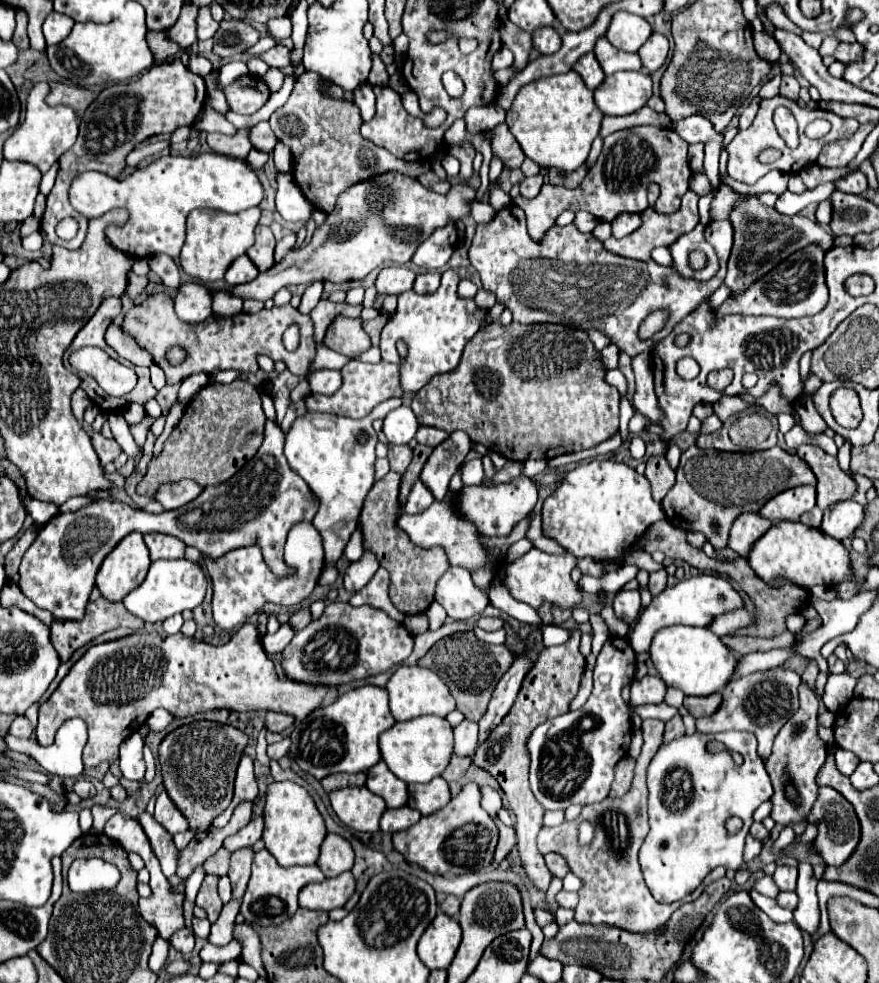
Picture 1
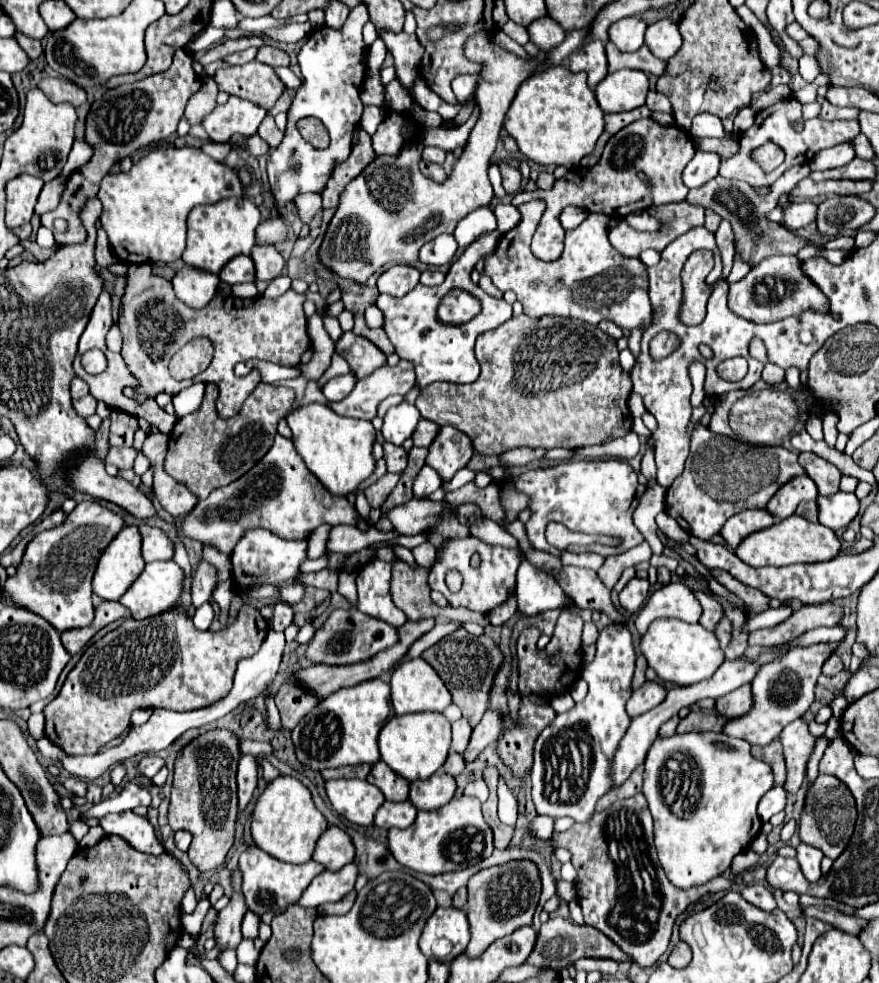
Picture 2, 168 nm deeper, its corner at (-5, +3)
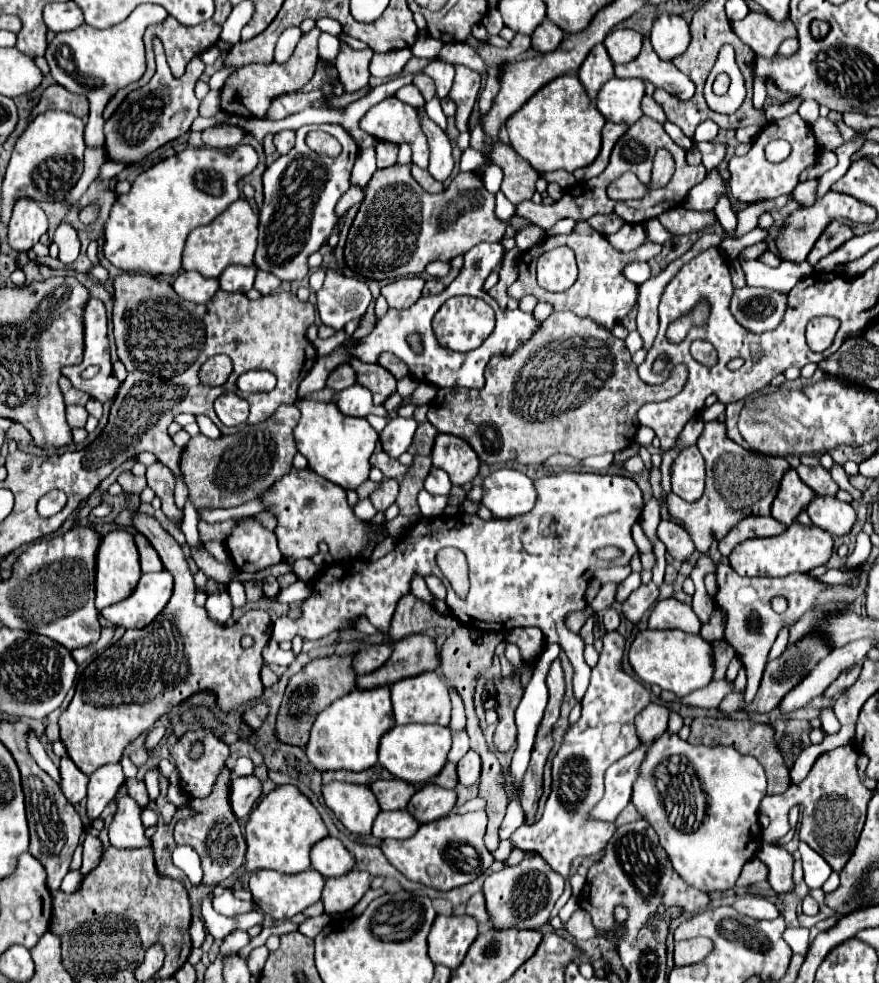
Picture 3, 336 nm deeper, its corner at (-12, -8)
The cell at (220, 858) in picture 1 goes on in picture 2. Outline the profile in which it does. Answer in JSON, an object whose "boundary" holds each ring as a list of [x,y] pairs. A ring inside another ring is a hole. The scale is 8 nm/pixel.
{"boundary":[[[226,729],[208,731],[182,749],[182,753],[176,761],[176,767],[174,767],[174,789],[172,789],[168,821],[170,821],[172,831],[184,829],[194,835],[194,841],[190,845],[190,861],[200,871],[214,871],[214,869],[222,867],[226,861],[226,855],[234,843],[236,815],[238,815],[238,799],[236,799],[236,767],[240,761],[238,743],[240,741],[232,731],[226,731]]]}

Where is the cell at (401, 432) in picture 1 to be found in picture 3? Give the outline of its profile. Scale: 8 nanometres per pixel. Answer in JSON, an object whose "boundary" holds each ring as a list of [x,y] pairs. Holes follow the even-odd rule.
{"boundary":[[[393,418],[393,420],[389,420],[389,424],[385,426],[385,430],[379,436],[383,450],[389,456],[399,458],[411,446],[415,430],[417,430],[417,422],[413,418]]]}

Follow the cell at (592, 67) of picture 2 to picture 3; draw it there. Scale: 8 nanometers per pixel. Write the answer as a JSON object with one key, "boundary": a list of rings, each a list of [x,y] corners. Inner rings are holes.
{"boundary":[[[603,44],[593,46],[593,50],[585,58],[585,62],[581,64],[577,76],[579,76],[581,84],[585,86],[589,98],[595,100],[599,90],[605,86],[605,82],[609,82],[615,76],[613,74],[613,62],[611,62]]]}

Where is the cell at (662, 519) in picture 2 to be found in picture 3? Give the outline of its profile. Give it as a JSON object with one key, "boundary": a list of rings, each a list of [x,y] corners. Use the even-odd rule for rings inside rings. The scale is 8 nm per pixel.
{"boundary":[[[661,520],[659,528],[657,528],[657,536],[667,546],[667,552],[679,562],[689,560],[689,556],[695,552],[695,546],[693,546],[689,534],[685,530],[681,530],[679,524],[675,524],[675,522]]]}

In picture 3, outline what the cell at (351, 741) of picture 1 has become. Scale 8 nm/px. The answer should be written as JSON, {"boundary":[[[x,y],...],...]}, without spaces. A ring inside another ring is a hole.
{"boundary":[[[379,686],[373,690],[353,690],[345,694],[317,716],[311,728],[311,738],[305,746],[309,762],[319,772],[341,768],[361,772],[369,766],[375,766],[379,756],[379,740],[395,724],[391,708],[389,686]]]}

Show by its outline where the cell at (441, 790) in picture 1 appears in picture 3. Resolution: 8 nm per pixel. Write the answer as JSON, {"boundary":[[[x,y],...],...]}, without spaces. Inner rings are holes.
{"boundary":[[[425,784],[413,794],[407,810],[415,816],[417,822],[425,824],[447,816],[455,808],[455,802],[457,802],[455,790],[447,790],[437,784]]]}

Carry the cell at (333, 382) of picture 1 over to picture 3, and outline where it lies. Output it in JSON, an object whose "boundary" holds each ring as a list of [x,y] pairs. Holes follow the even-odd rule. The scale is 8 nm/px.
{"boundary":[[[353,384],[353,386],[337,392],[335,404],[345,416],[365,418],[369,414],[375,414],[375,410],[377,410],[377,406],[373,406],[371,392],[361,384]]]}

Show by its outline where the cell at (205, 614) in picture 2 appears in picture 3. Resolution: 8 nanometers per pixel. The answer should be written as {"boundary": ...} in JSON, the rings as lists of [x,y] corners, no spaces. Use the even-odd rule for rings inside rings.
{"boundary":[[[223,592],[223,594],[213,594],[207,598],[207,604],[205,604],[205,610],[209,614],[209,618],[213,618],[217,624],[225,624],[229,618],[231,618],[231,600],[229,600],[229,594]]]}

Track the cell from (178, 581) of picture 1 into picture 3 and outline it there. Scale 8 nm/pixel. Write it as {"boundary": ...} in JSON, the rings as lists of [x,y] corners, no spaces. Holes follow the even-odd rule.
{"boundary":[[[167,570],[155,574],[143,574],[133,594],[113,606],[101,610],[101,614],[115,626],[145,628],[167,606],[173,594],[173,576]]]}

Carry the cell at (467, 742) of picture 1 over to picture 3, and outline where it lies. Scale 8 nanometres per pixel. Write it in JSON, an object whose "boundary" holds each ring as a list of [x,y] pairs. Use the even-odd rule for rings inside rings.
{"boundary":[[[463,730],[463,732],[453,734],[453,748],[449,752],[449,760],[459,762],[467,752],[469,752],[469,736],[467,736],[467,732]]]}

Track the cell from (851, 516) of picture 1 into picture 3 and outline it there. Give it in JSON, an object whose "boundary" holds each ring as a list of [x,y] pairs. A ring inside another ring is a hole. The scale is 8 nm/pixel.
{"boundary":[[[815,496],[815,500],[807,506],[807,514],[815,526],[823,528],[831,536],[849,534],[857,520],[857,512],[851,504],[831,496]]]}

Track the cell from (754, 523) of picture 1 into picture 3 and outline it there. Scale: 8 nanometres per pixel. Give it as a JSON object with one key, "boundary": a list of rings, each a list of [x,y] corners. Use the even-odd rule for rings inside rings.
{"boundary":[[[749,516],[749,518],[743,518],[721,542],[719,542],[719,552],[723,556],[729,556],[731,550],[749,540],[749,538],[759,538],[759,536],[777,536],[785,530],[785,526],[781,522],[777,522],[775,518],[767,516]]]}

